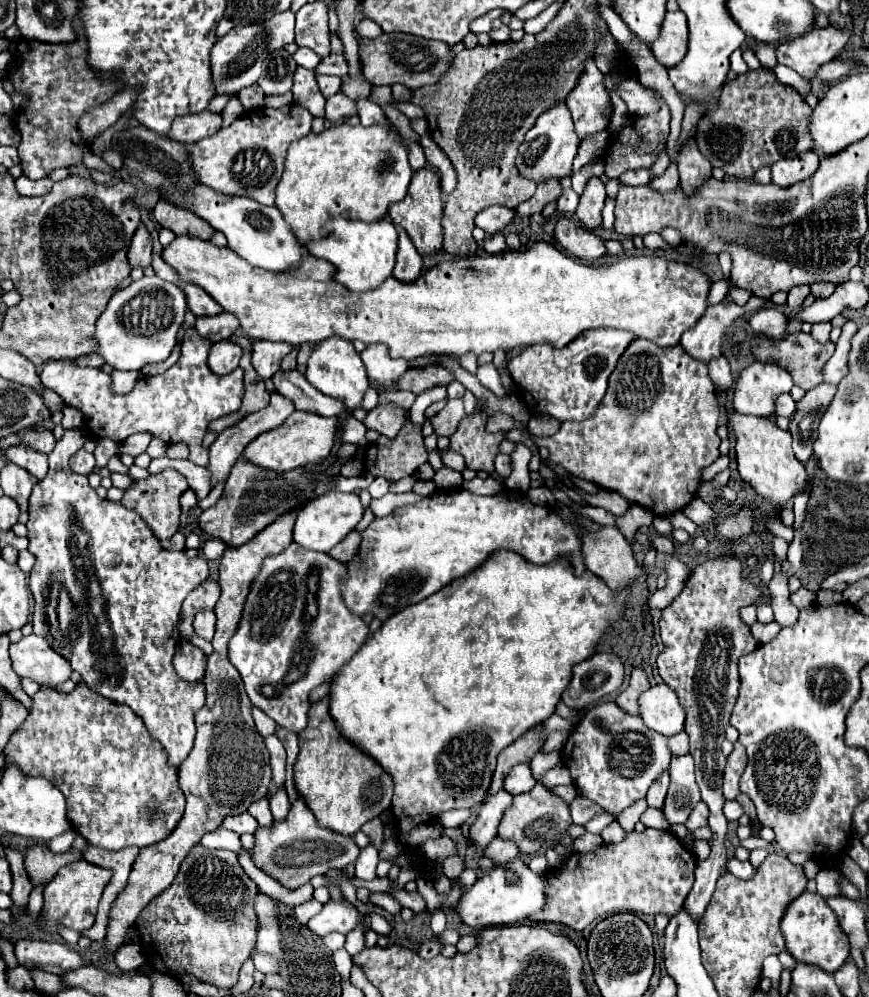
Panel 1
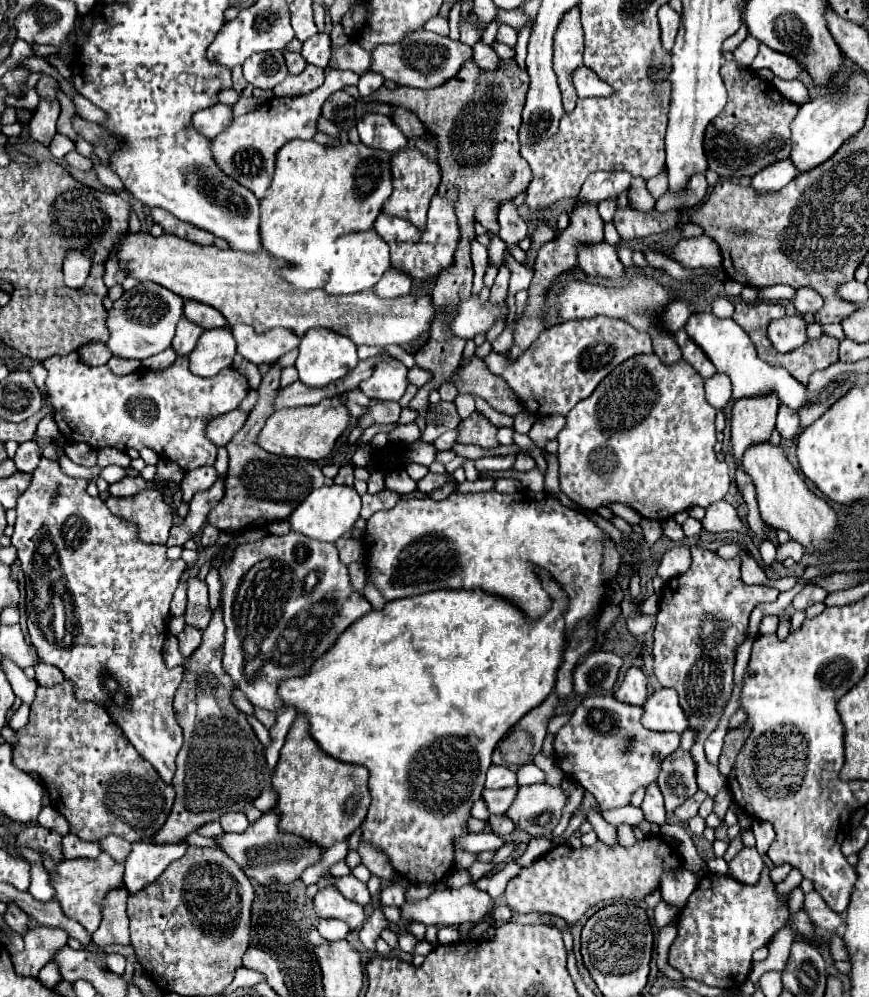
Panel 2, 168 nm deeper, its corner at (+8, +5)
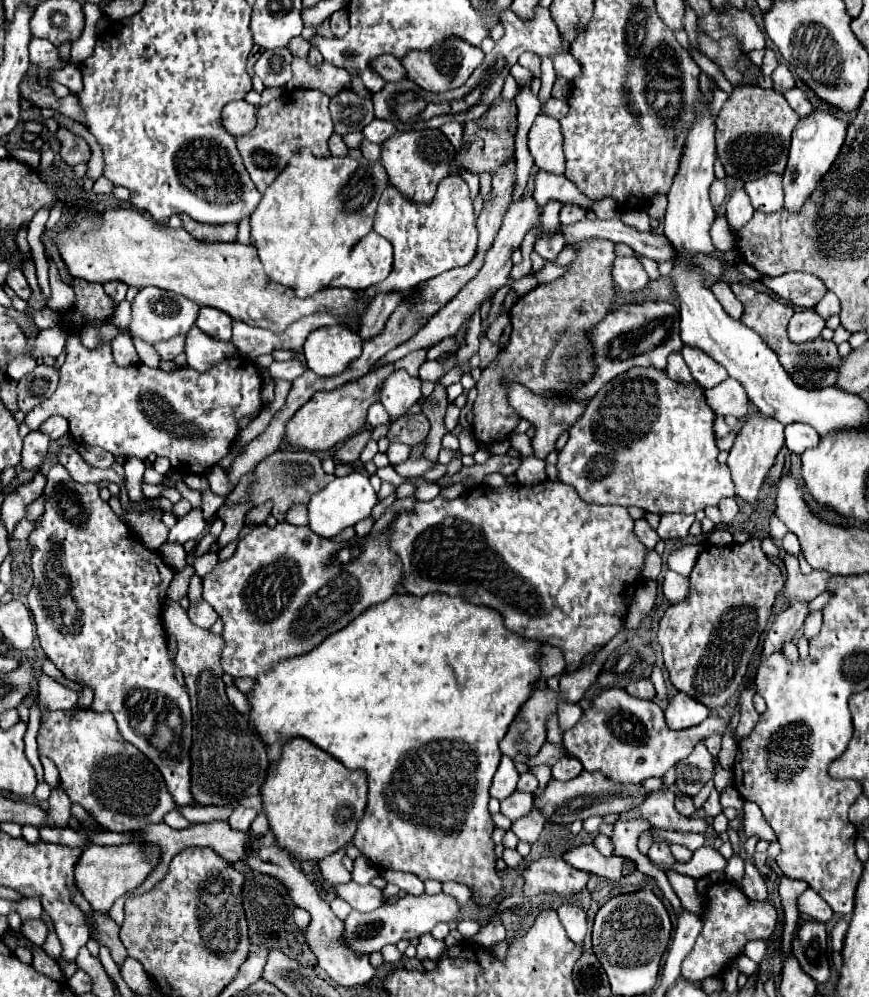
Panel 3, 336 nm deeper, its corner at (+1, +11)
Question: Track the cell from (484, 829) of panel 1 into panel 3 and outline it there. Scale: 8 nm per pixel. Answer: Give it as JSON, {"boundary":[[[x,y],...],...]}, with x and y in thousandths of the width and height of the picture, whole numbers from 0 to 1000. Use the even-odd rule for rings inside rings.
{"boundary":[[[602,775],[602,777],[597,779],[595,793],[609,793],[609,795],[616,795],[616,793],[618,793],[618,781],[616,781],[616,777]]]}

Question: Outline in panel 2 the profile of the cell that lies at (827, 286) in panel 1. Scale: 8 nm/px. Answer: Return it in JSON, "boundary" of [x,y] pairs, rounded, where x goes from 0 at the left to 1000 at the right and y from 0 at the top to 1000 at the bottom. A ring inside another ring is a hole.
{"boundary":[[[918,290],[916,294],[916,302],[914,302],[914,308],[925,316],[925,314],[934,314],[939,316],[948,306],[948,300],[937,294],[934,290]]]}

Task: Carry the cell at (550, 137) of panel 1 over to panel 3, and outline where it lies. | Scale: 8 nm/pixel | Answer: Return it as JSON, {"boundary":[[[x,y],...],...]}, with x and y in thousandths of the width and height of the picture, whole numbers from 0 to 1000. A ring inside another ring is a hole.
{"boundary":[[[639,97],[629,99],[629,101],[625,103],[625,107],[623,107],[623,113],[632,115],[632,117],[639,117],[639,119],[650,117],[652,111],[655,111],[655,103],[652,103],[650,99],[639,99]]]}

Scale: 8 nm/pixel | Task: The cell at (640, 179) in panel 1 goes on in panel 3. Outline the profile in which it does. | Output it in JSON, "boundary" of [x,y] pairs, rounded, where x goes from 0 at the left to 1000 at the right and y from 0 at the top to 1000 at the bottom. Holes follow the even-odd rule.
{"boundary":[[[648,204],[646,214],[643,214],[643,222],[646,222],[648,226],[664,224],[664,222],[671,220],[675,214],[678,214],[678,210],[673,210],[673,208],[666,208],[666,206],[662,206],[662,204]]]}

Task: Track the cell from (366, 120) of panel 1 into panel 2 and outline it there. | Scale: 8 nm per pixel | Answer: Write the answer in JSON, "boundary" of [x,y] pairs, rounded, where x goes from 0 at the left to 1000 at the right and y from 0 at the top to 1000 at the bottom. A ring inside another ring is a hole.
{"boundary":[[[421,113],[421,117],[412,121],[412,133],[414,133],[414,141],[421,147],[440,149],[446,153],[470,147],[470,141],[463,135],[463,131],[449,121],[449,117],[437,113]]]}

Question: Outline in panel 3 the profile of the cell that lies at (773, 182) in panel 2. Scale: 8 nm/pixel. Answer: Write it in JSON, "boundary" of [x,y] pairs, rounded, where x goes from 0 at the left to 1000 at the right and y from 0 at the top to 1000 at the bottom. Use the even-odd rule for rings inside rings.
{"boundary":[[[880,176],[857,184],[857,192],[864,198],[864,206],[878,214],[892,214],[901,208],[899,176]]]}

